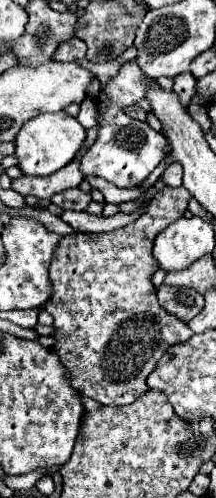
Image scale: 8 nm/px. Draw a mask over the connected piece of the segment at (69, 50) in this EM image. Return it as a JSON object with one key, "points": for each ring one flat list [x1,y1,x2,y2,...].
{"points":[[75,37,75,39,59,45,55,59,57,61,81,61,81,59,85,59,85,53,87,53,87,45]]}

